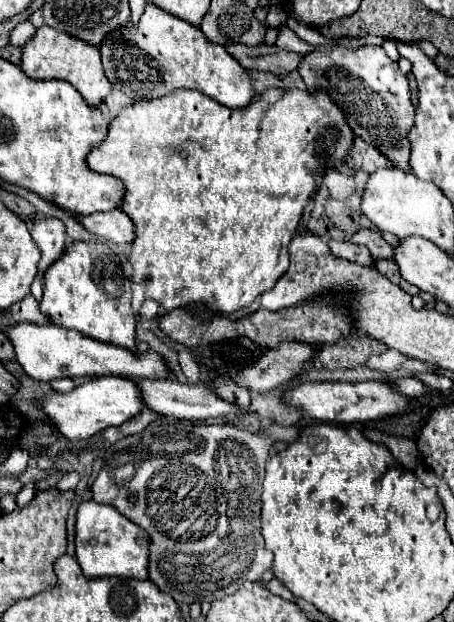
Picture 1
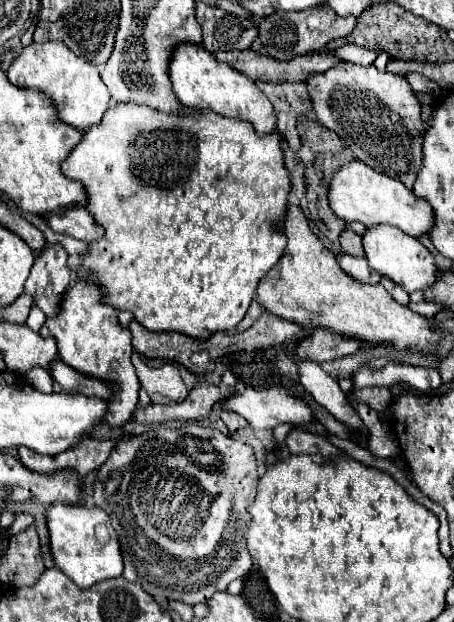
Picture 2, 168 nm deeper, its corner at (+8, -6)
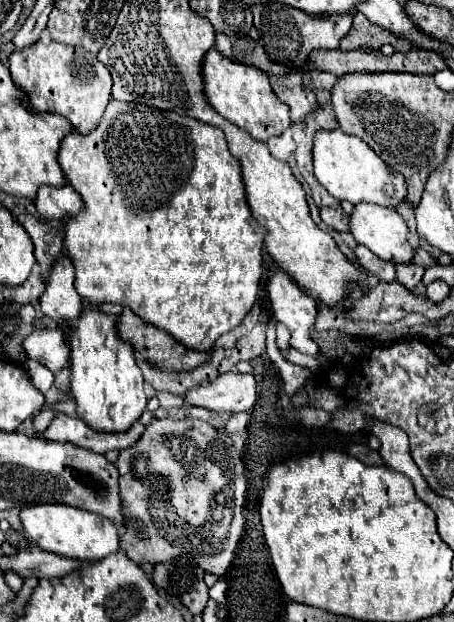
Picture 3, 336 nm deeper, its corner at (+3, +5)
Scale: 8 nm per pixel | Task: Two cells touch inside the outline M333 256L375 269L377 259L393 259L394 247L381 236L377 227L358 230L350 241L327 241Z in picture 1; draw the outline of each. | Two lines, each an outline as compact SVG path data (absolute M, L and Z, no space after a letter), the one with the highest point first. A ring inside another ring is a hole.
M377 227L358 230L352 235L350 241L366 247L375 259L393 259L394 247L382 238L381 231L378 231Z
M330 240L327 244L333 256L375 269L377 259L373 258L373 254L366 247L354 244L352 241Z

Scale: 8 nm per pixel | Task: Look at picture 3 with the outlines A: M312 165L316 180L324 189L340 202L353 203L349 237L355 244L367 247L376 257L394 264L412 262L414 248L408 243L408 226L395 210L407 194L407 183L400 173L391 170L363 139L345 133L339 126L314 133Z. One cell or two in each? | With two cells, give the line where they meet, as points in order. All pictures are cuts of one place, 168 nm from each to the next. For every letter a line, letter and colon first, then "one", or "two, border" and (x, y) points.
A: two, border (353, 204), (362, 202), (376, 203), (394, 208)

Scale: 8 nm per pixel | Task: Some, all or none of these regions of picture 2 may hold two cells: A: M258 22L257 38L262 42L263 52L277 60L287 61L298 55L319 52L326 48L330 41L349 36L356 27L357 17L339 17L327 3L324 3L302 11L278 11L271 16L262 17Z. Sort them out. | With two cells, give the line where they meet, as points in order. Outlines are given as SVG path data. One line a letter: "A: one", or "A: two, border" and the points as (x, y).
A: one

